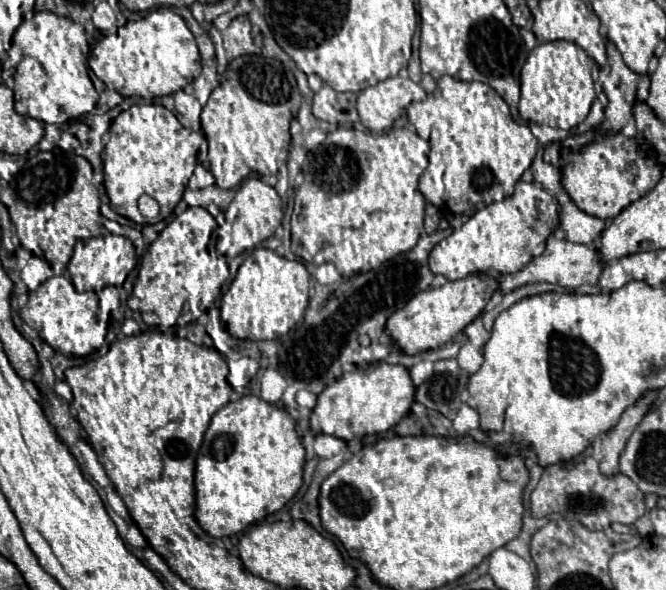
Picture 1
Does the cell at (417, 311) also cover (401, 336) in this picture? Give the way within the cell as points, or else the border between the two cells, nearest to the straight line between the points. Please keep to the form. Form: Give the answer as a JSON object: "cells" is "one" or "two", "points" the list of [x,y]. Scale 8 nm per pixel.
{"cells":"one","points":[[399,317]]}

